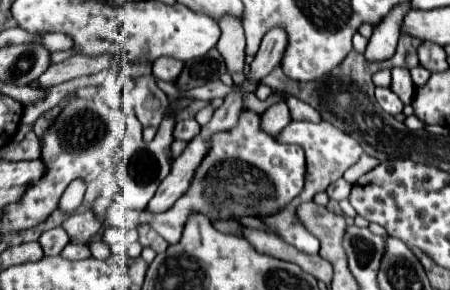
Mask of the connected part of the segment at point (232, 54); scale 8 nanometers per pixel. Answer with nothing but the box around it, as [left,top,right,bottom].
[217,19,245,73]

